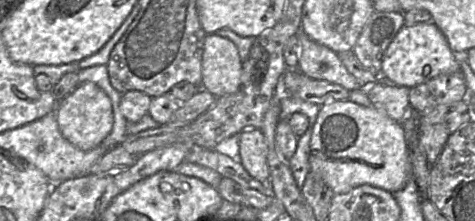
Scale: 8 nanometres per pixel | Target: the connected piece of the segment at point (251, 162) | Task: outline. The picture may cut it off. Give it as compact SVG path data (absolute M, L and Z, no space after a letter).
M249 128L237 135L239 160L248 173L260 182L270 178L267 164L267 146L260 129Z

